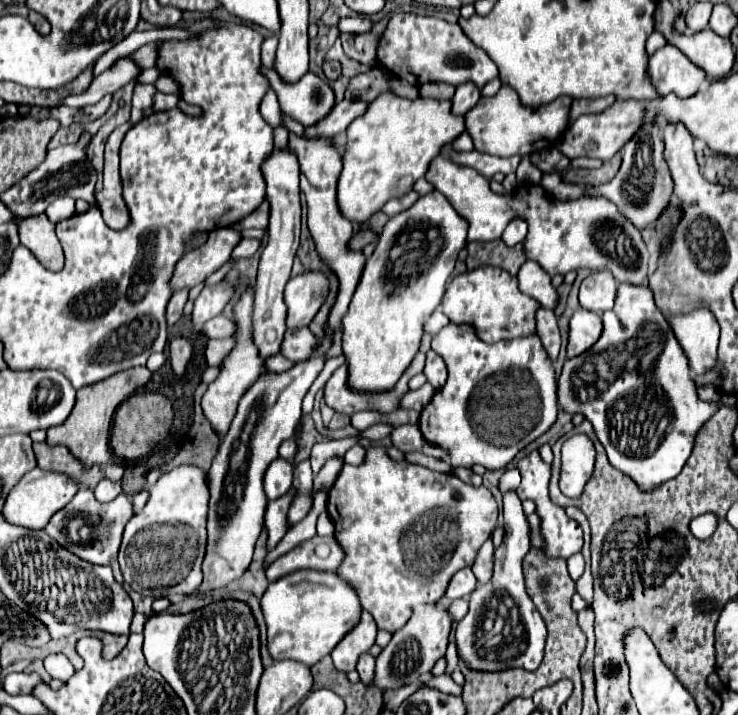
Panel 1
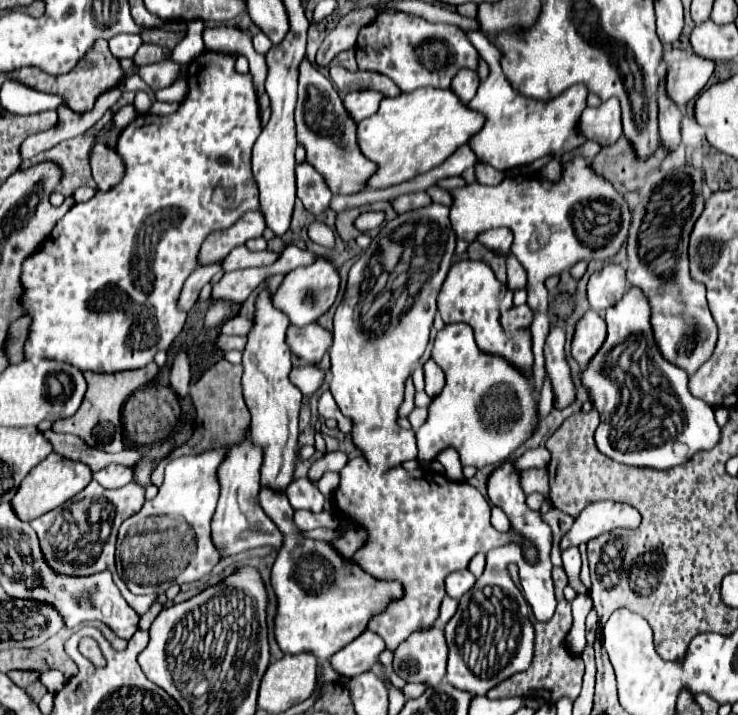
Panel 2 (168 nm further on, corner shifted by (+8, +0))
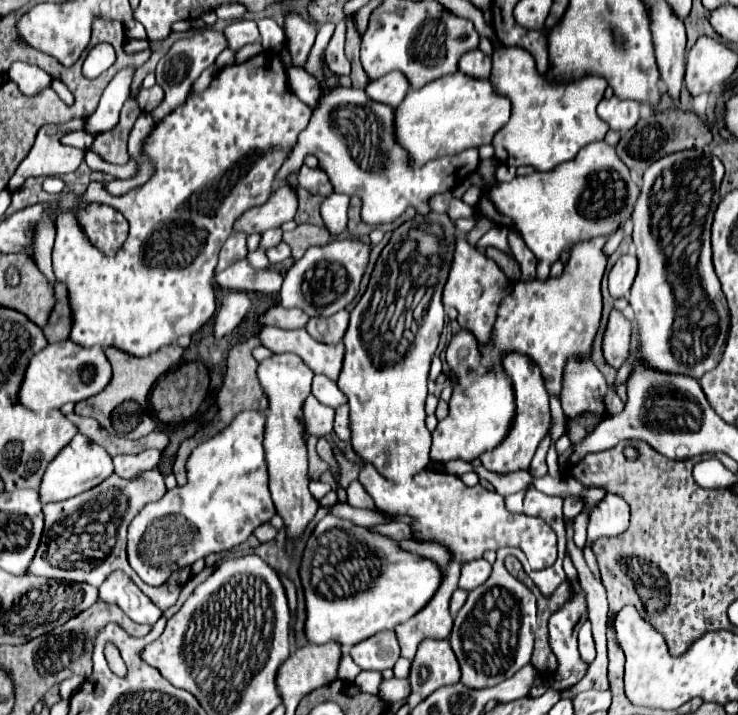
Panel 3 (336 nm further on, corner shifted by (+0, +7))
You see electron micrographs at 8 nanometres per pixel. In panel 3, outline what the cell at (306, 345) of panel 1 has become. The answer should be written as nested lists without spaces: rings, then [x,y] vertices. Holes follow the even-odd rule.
[[[338,311],[332,317],[312,317],[306,325],[306,331],[322,343],[340,343],[344,337],[344,331],[348,329],[348,311]]]

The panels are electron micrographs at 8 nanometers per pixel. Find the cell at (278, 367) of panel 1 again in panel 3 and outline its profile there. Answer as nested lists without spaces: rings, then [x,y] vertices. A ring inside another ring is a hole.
[[[316,375],[316,377],[314,377],[312,395],[314,395],[322,405],[328,405],[328,407],[332,407],[332,409],[336,409],[336,407],[340,407],[340,405],[344,405],[344,403],[348,401],[346,395],[338,389],[338,385],[336,385],[332,379],[324,377],[324,375]]]

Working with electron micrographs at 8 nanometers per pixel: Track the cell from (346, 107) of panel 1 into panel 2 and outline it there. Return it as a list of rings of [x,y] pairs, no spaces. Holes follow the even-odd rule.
[[[364,90],[364,92],[350,92],[344,96],[344,108],[352,116],[354,122],[360,122],[368,116],[372,116],[378,110],[378,104],[384,96],[374,90]]]

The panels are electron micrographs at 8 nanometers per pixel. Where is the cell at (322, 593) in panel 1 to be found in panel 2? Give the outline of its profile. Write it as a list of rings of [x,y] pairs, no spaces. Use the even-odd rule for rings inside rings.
[[[266,486],[258,494],[262,510],[284,532],[284,546],[272,566],[272,590],[278,606],[274,616],[274,636],[284,654],[316,654],[326,662],[332,654],[364,632],[368,618],[380,612],[390,598],[400,598],[398,582],[380,582],[362,572],[350,560],[340,558],[328,542],[316,542],[300,536],[292,522],[292,506],[286,494],[276,494]]]

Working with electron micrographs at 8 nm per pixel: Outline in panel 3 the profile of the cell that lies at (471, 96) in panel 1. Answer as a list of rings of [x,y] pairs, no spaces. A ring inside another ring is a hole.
[[[480,49],[468,51],[460,59],[460,71],[470,77],[488,77],[492,71],[492,57],[482,53]]]

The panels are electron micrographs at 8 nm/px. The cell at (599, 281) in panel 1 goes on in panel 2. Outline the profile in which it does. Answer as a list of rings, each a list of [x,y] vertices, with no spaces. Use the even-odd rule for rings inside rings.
[[[606,264],[602,270],[590,276],[586,292],[592,310],[606,310],[614,306],[626,292],[624,268],[618,264]]]

